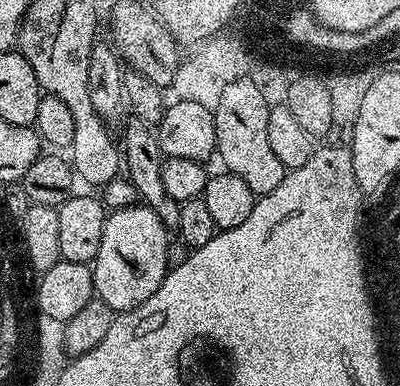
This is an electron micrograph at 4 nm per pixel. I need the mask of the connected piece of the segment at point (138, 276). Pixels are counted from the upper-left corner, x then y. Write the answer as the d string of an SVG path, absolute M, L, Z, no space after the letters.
M144 204L112 209L105 220L105 232L101 232L101 248L97 248L97 256L93 263L95 272L95 293L98 301L113 312L132 310L138 306L143 306L153 292L161 284L161 280L169 269L166 262L166 248L169 241L169 233L165 224L153 208Z

